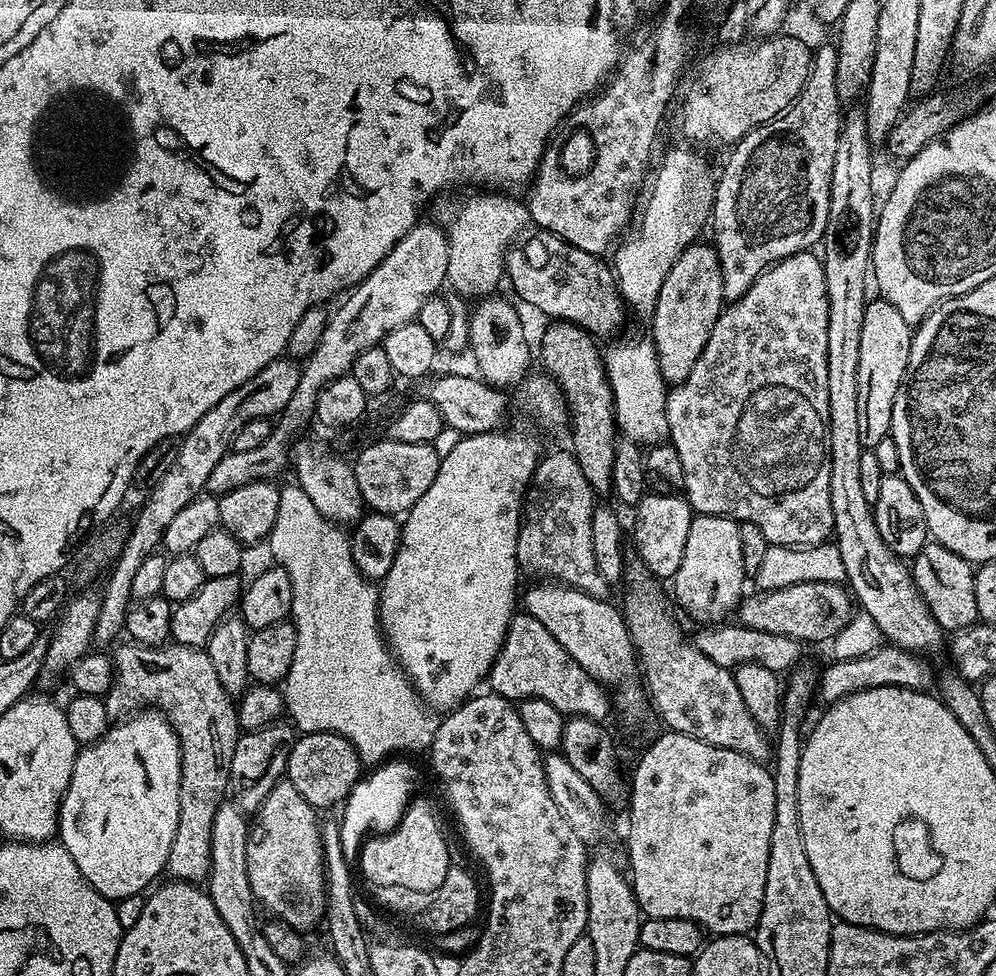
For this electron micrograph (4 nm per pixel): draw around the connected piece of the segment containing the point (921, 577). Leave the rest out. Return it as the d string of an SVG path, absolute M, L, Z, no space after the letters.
M925 542L910 560L912 581L926 602L930 614L945 630L968 627L978 618L978 602L974 602L974 578L976 573L969 561L963 560L954 550L942 544Z

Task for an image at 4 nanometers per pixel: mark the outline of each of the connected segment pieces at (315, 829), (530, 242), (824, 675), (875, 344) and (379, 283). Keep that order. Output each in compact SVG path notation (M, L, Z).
M284 778L272 787L270 794L266 794L262 806L255 813L256 821L254 819L251 821L248 834L246 862L255 903L261 909L264 907L266 911L273 912L276 915L273 917L279 923L287 924L289 928L301 934L308 934L311 928L321 927L327 908L324 848L320 844L321 821L316 820L316 816L318 816L317 809L308 804L306 798L298 794L296 787Z
M536 230L521 242L520 248L508 248L503 271L513 290L526 303L552 316L548 318L563 318L597 335L614 331L624 320L626 300L616 286L611 267L601 257L580 250L557 232Z
M891 642L881 643L873 652L862 654L861 657L846 656L833 659L818 676L818 696L825 700L825 705L831 706L836 701L848 696L851 692L860 692L863 688L878 686L898 686L913 688L916 692L928 692L933 687L932 668L923 655L899 648Z
M883 298L875 299L869 299L864 305L862 342L858 342L858 422L861 437L869 442L889 435L894 398L900 379L904 377L914 335L913 325L898 314L898 306Z
M426 220L417 221L410 230L399 240L398 243L380 260L379 265L371 271L370 275L353 285L347 292L344 300L329 313L328 322L325 330L322 332L322 338L319 344L305 361L306 366L297 382L293 385L287 405L282 409L278 424L275 426L272 435L270 435L260 446L250 448L246 452L229 451L227 455L221 458L213 472L206 479L206 484L212 488L211 491L216 494L223 494L231 488L238 487L254 478L254 473L258 474L260 470L274 468L280 465L290 452L290 441L299 435L298 430L304 427L308 420L311 421L315 413L317 395L324 388L325 384L334 377L345 375L350 369L356 354L360 352L363 344L377 343L384 335L387 326L391 320L396 317L407 317L413 315L420 307L425 296L431 296L440 290L441 284L447 279L447 248L448 238L445 229Z

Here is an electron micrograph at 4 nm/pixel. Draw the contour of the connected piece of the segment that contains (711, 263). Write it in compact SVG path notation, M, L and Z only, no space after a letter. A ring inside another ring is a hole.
M693 242L689 244L674 262L674 266L670 266L670 274L666 274L666 278L662 282L662 290L658 290L658 294L654 297L656 309L652 312L650 339L656 348L656 357L665 381L679 382L686 378L686 374L690 372L694 362L697 361L698 354L704 349L706 338L709 337L709 332L717 317L720 316L724 303L724 283L720 273L720 259L715 247L711 243Z

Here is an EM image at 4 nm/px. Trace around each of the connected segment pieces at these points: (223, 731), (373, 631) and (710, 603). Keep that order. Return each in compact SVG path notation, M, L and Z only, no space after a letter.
M127 642L120 649L117 650L116 656L114 652L114 668L118 675L114 680L114 687L111 689L110 696L116 700L153 700L157 709L163 710L168 720L172 724L172 728L176 732L176 737L180 739L180 809L178 810L178 830L174 834L174 842L170 846L170 854L168 855L169 873L175 879L183 880L185 882L200 882L208 875L208 868L211 866L211 831L214 825L215 811L218 810L221 803L226 800L226 793L230 788L230 777L228 771L230 770L230 762L234 758L234 746L236 739L241 734L240 722L238 719L238 708L234 703L233 697L228 695L228 692L222 686L222 682L218 682L218 673L214 670L214 662L210 662L207 651L203 647L186 644L183 642L172 642L169 648L162 648L166 646L145 646L140 642Z
M292 482L289 488L280 488L274 526L266 544L272 547L275 561L290 574L290 619L296 627L294 658L282 681L282 695L287 715L292 715L291 723L297 729L300 727L301 733L336 732L356 747L361 765L376 766L393 754L431 749L441 717L437 709L417 692L392 655L380 626L377 585L354 562L349 533L340 528L343 527L337 521L321 514L299 483Z
M701 512L693 515L690 532L686 534L686 548L678 566L674 583L675 599L698 622L720 622L728 611L741 601L746 569L742 558L740 524L731 515Z

